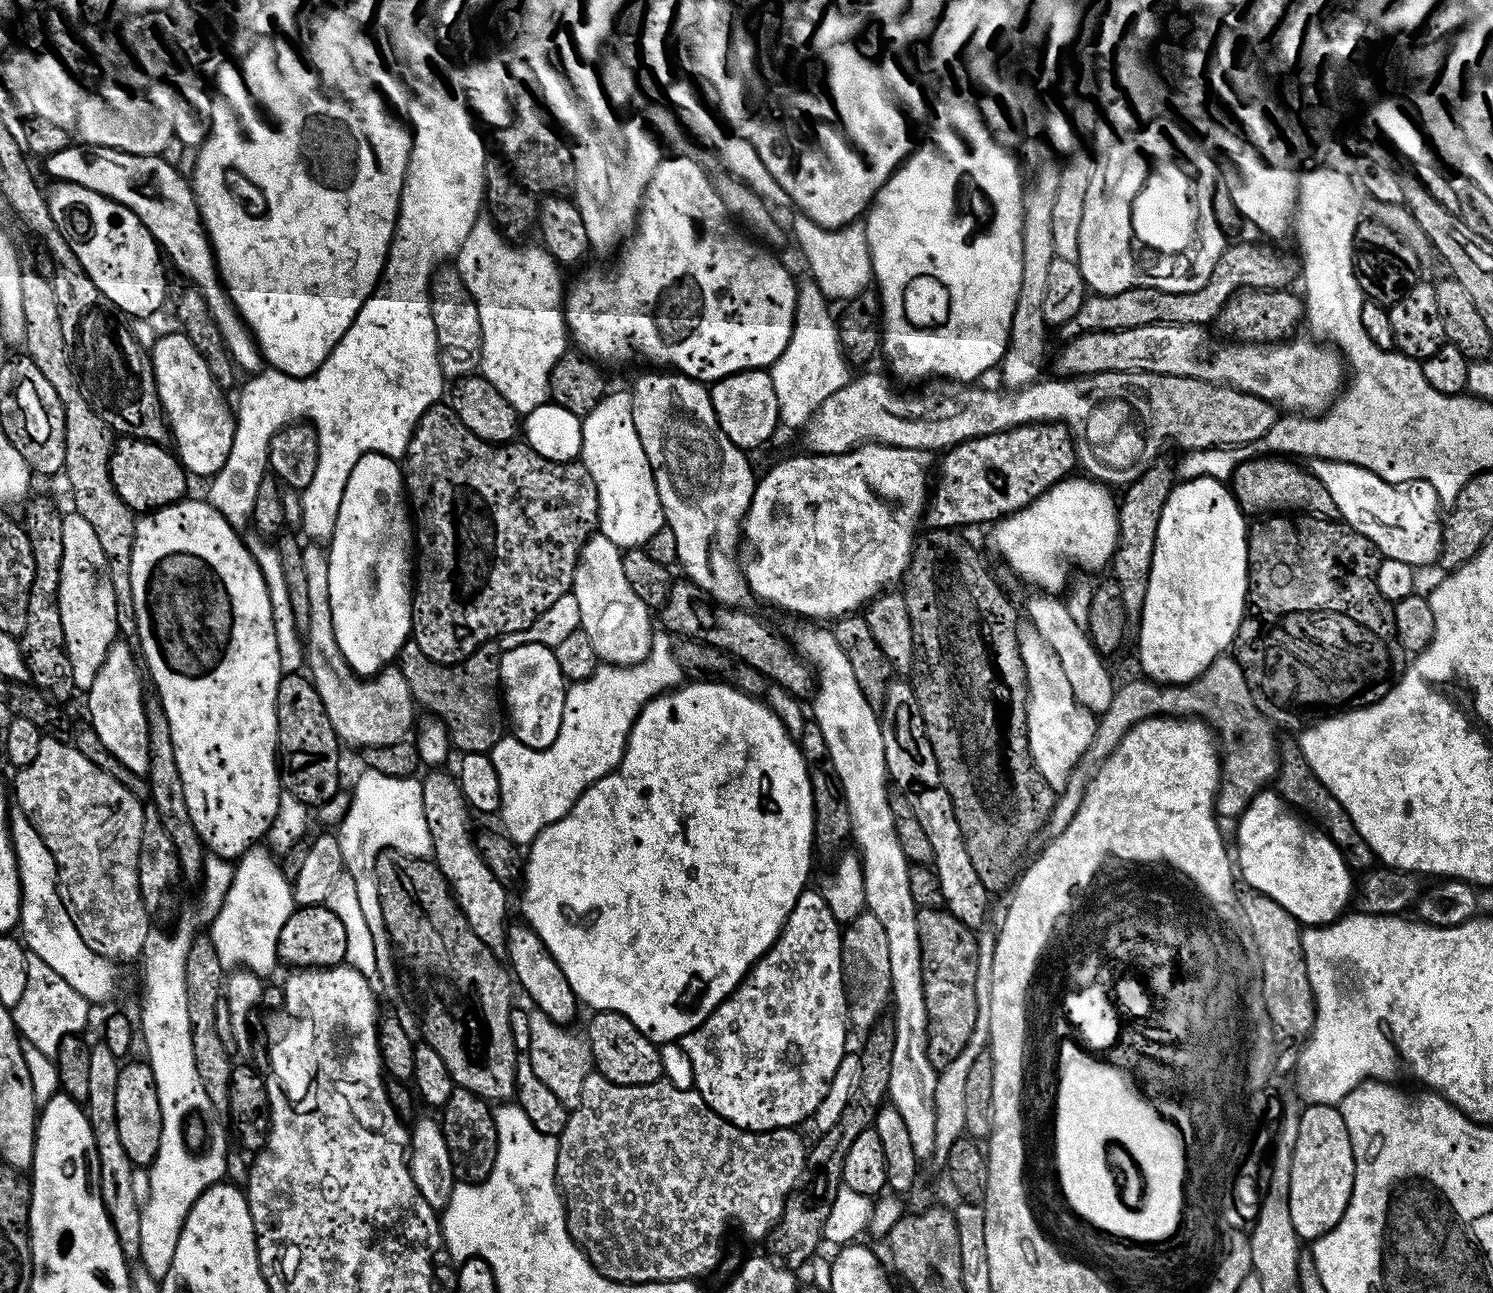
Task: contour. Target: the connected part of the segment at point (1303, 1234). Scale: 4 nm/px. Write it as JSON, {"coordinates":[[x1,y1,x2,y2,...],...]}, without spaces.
{"coordinates":[[1310,1104,1303,1110,1305,1112,1301,1114,1300,1119,1297,1119,1294,1124,1298,1128,1298,1143,1294,1145,1294,1162,1292,1163,1292,1170,1290,1172,1290,1222,1294,1222,1294,1230,1301,1241,1311,1242,1317,1240,1320,1236,1324,1236,1330,1230,1334,1230,1334,1226,1338,1226,1338,1222,1344,1217,1344,1211,1350,1202,1350,1194,1354,1190,1354,1174,1356,1173,1356,1157,1358,1153,1352,1148,1353,1138,1347,1132,1348,1122,1337,1105]]}

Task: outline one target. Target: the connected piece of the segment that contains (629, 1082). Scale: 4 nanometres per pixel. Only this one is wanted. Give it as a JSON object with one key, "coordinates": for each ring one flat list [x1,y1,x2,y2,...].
{"coordinates":[[617,1012,591,1013,592,1021,586,1027,586,1035,592,1047,592,1063,595,1071,600,1072,610,1082,626,1086,642,1086,654,1083,663,1077,660,1049,646,1034,642,1034,626,1018]]}

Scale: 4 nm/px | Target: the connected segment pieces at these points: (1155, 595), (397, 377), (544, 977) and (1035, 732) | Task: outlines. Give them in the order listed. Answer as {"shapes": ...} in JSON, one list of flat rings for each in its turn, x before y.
{"shapes":[[[1194,478,1173,483,1172,493,1162,506,1162,518,1158,522,1158,538,1154,546,1154,558,1150,566,1150,582,1146,586,1146,602,1140,615,1138,631,1140,631,1140,668,1145,677,1157,682,1169,684,1188,684,1198,678,1214,662,1216,657,1227,653,1233,647,1240,623,1244,621,1244,613,1248,603,1248,529,1249,521,1240,508,1231,487,1225,481,1214,478]],[[412,90,411,112,412,153,400,191,400,208,394,214,396,229,388,247,388,261,384,264,380,283,366,298,346,334,342,334,340,341,332,347,332,353,320,363,316,372,308,376,291,376,268,366,249,375,245,379,248,381,239,385,240,401,234,404,236,429,230,458,226,458,226,466,211,477,209,484,212,485,206,493,208,503,213,504,233,526,249,523,256,487,268,468,270,438,288,424,304,421,316,429,318,438,318,470,314,470,312,487,303,489,304,501,300,504,304,532,309,541,331,541,338,522,338,506,342,506,342,490,346,490,346,478,350,478,354,462,367,452,377,452,399,461,422,414,426,414,426,410,445,395,446,377,440,369,440,347,434,330,430,286,436,269,441,267,442,262,455,257,466,242,474,222,481,219,480,203,483,205,486,200,486,140,480,137,474,113,463,95,457,94,453,100,444,100,438,90]],[[523,922,509,923,506,960,519,991,532,999,535,1011,546,1014,546,1018,550,1018,555,1024,568,1026,573,1023,572,1019,576,1016,576,1008,578,1009,574,990,570,990,570,982,566,982,562,966,554,962,550,950,546,950,542,938,538,938,530,925]],[[1024,622,1016,629,1020,647,1020,657,1028,679,1028,709,1026,710,1026,730,1028,749,1032,755,1038,774,1061,779,1071,771,1073,765,1086,751,1094,734,1088,713,1077,708,1074,692,1070,688,1062,664,1052,653,1050,646,1042,640,1031,622]]]}

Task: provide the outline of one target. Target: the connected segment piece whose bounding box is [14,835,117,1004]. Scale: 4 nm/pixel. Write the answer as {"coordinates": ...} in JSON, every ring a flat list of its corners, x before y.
{"coordinates":[[40,835,36,838,22,838,22,852,20,848,14,850,21,895,19,925,25,947,38,954,56,974,61,975,88,1001,94,1004,104,1001,106,994,116,986,117,967,111,961,94,954,82,940,78,928,74,926,73,919,62,903,61,895,58,894,57,864,53,855,46,849]]}

